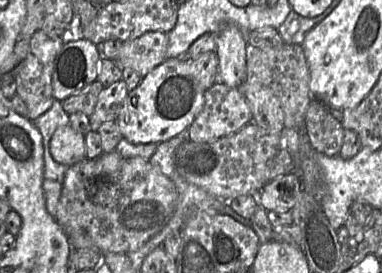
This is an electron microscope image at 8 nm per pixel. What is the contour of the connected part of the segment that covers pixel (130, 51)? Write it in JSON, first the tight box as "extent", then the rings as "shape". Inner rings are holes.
{"extent":[116,32,167,77],"shape":[[[146,32],[136,39],[122,42],[116,63],[144,77],[167,58],[167,48],[167,33]]]}

